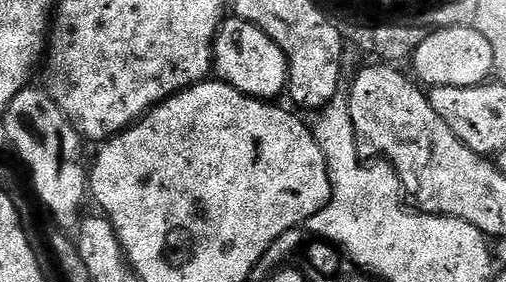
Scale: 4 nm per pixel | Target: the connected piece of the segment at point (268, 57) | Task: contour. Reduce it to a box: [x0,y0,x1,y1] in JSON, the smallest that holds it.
[213,17,291,101]

